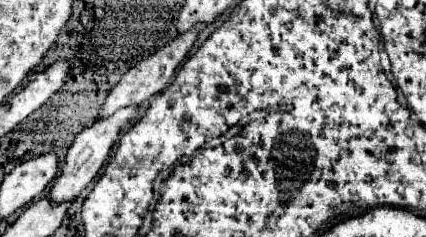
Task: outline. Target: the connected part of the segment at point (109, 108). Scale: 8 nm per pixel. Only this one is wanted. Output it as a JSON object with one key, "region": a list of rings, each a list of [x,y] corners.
{"region":[[[194,27],[192,31],[184,33],[184,35],[178,35],[170,45],[166,45],[164,49],[156,51],[154,55],[150,55],[148,59],[140,61],[136,67],[132,67],[128,73],[124,73],[124,77],[110,89],[104,105],[100,107],[100,113],[96,119],[106,119],[110,115],[114,115],[118,109],[122,107],[128,107],[128,105],[138,105],[142,107],[144,103],[148,103],[152,97],[156,97],[160,91],[164,91],[170,83],[172,83],[172,77],[178,69],[178,65],[184,61],[186,53],[192,49],[194,41],[196,41],[196,35],[202,31],[202,27]]]}

